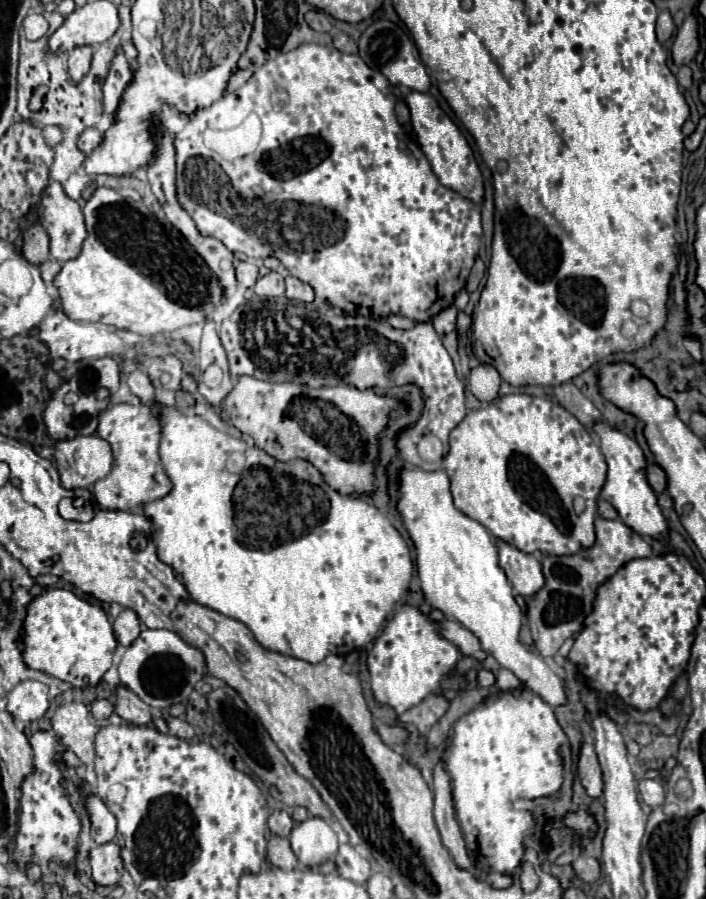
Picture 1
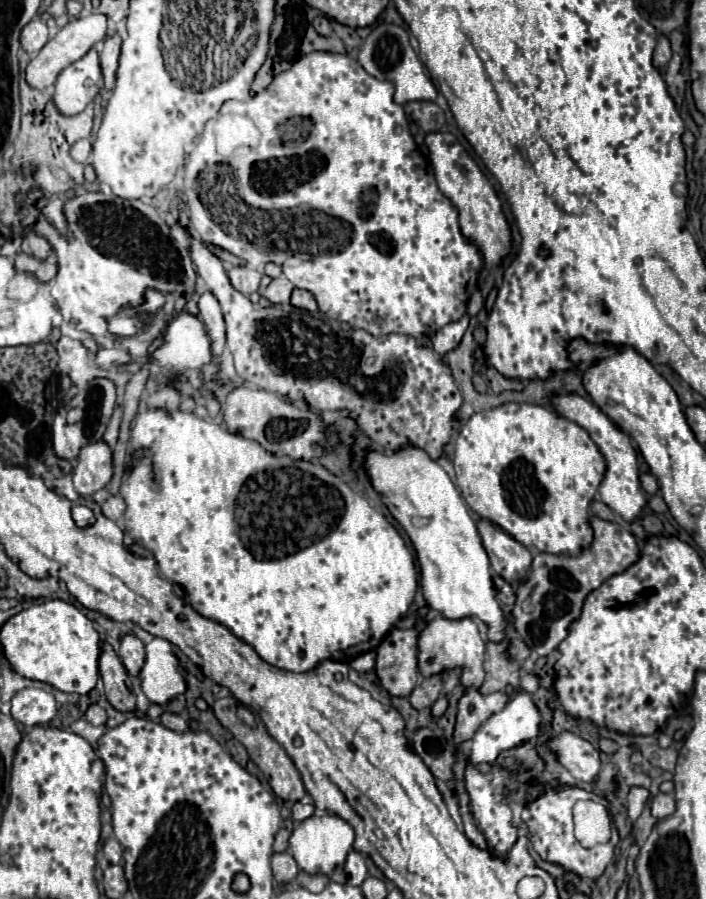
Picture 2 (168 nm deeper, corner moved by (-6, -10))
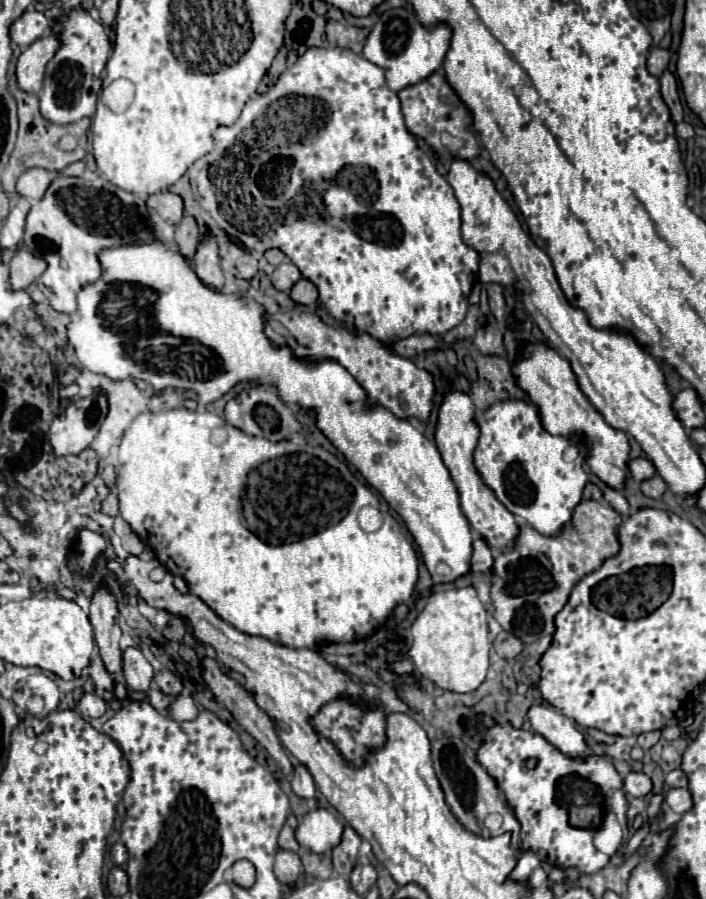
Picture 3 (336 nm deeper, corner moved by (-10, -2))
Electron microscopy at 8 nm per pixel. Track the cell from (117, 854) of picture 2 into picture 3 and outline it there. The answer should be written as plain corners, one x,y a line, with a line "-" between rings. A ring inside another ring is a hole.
116,842
116,844
110,848
110,854
112,854
112,860
114,860
116,866
126,864
126,860
128,860
128,850
126,850
126,846
124,846
122,842

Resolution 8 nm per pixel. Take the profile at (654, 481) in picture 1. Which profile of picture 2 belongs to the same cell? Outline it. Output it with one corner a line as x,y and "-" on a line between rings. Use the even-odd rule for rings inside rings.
640,474
640,486
650,496
658,492
658,482
656,482
656,478
652,474

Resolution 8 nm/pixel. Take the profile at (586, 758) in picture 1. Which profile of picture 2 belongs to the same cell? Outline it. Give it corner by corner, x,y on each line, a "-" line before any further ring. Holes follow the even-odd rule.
560,732
550,738
546,746
558,756
558,762
584,784
590,784
600,770
600,752
588,740
572,732

